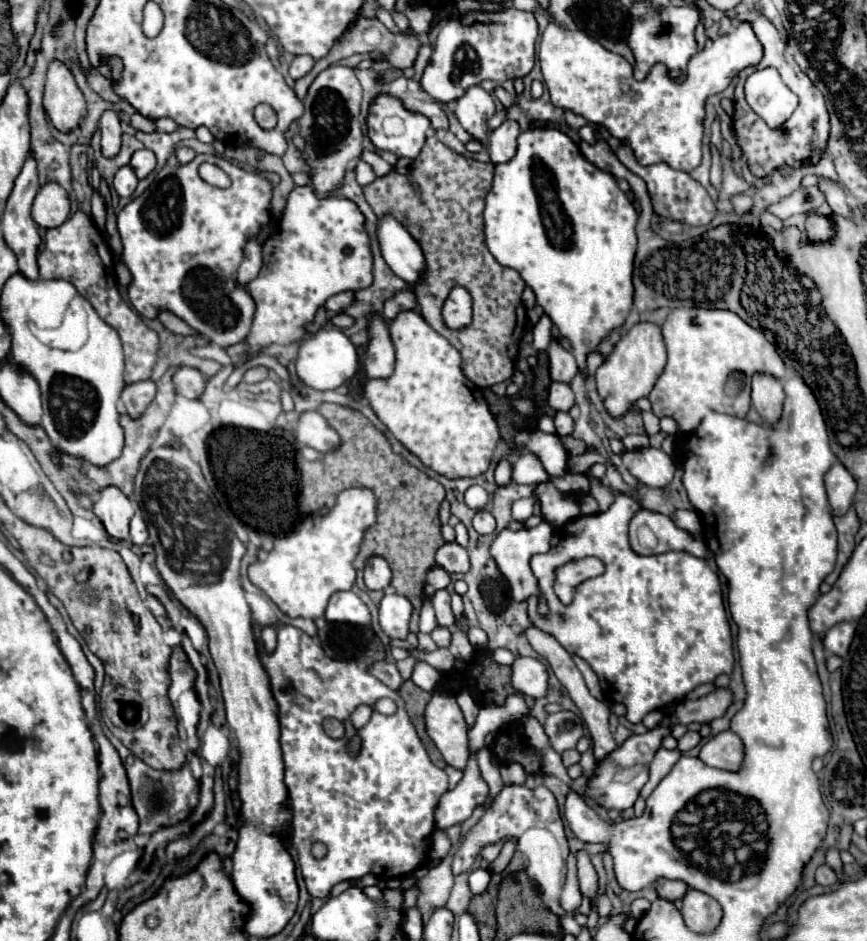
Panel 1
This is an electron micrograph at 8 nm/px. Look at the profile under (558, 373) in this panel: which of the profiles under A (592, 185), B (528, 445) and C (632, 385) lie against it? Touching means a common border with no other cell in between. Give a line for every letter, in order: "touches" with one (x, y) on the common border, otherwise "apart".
A: touches (575, 360)
B: apart
C: apart

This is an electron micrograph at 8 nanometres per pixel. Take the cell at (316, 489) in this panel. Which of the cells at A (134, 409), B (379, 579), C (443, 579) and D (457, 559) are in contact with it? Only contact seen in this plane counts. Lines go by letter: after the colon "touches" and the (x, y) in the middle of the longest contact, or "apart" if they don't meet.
A: apart
B: touches (381, 557)
C: touches (425, 580)
D: touches (435, 554)

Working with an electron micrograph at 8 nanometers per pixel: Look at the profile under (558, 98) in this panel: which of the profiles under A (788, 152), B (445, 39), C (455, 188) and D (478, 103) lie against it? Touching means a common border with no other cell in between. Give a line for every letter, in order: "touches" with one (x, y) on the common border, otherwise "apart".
A: touches (760, 46)
B: touches (537, 48)
C: apart
D: apart

